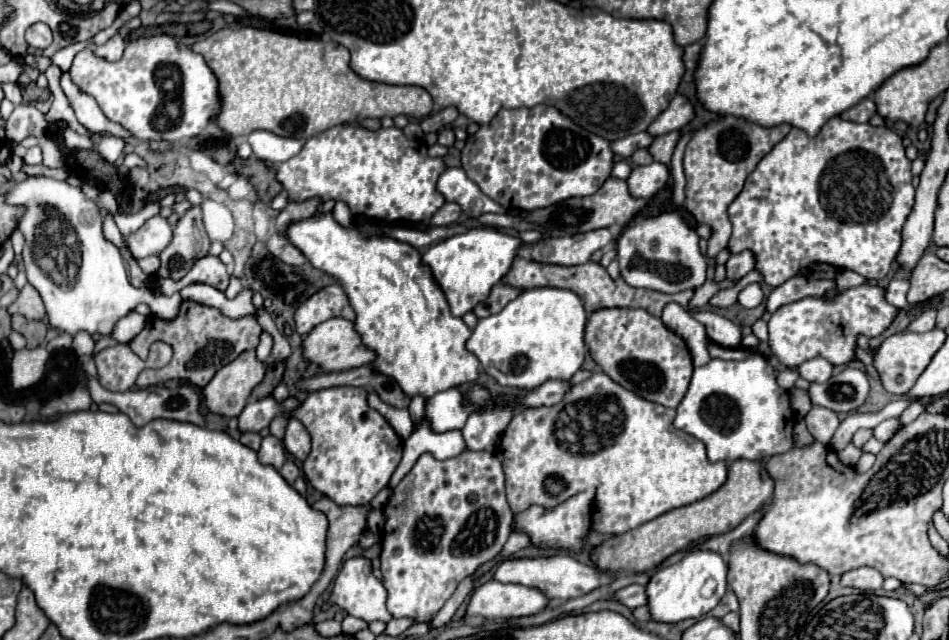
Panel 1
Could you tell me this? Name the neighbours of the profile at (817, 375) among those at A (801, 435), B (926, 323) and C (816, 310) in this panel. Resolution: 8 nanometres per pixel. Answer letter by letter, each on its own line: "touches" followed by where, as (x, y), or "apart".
A: apart
B: apart
C: touches (813, 358)

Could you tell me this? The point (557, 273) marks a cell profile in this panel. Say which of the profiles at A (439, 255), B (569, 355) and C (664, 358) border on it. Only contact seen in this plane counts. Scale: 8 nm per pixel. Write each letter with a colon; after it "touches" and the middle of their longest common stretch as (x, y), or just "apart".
A: touches (509, 269)
B: touches (562, 288)
C: touches (626, 307)

